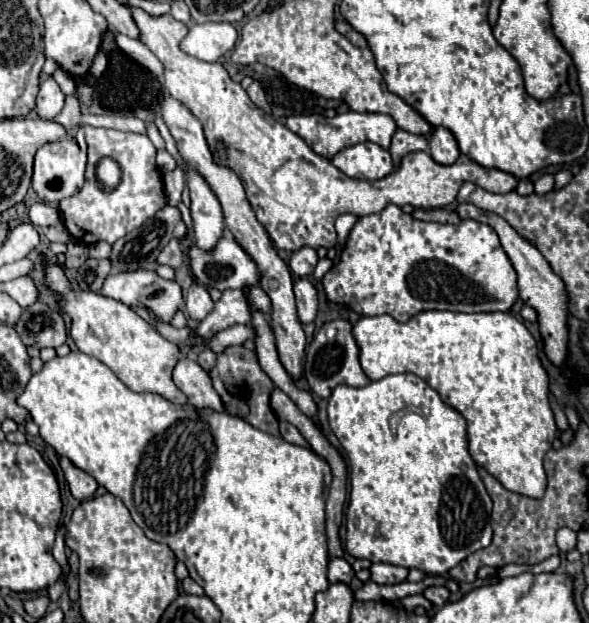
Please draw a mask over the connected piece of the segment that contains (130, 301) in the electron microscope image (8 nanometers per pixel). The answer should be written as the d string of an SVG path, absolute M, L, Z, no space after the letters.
M140 269L140 271L132 271L132 273L118 273L118 275L110 275L104 281L102 287L102 295L104 297L112 297L116 301L122 301L128 307L136 307L138 303L144 305L158 321L170 323L174 313L182 307L182 289L180 285L172 279L162 279L156 271L150 269Z

